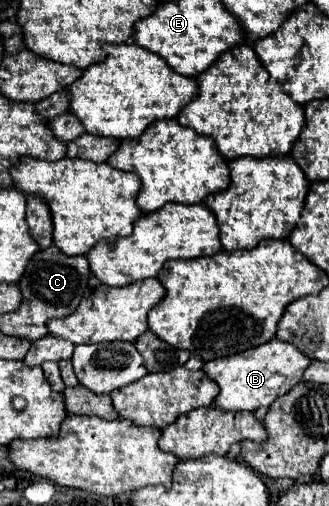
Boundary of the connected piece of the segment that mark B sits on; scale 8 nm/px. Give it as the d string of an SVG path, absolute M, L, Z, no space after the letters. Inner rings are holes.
M274 338L262 346L240 352L236 356L206 362L204 370L220 386L220 398L214 400L214 404L220 410L254 412L262 406L268 408L278 396L284 396L286 392L290 392L302 380L302 374L310 362L312 360L306 354L298 352L298 348L294 348L294 344Z

